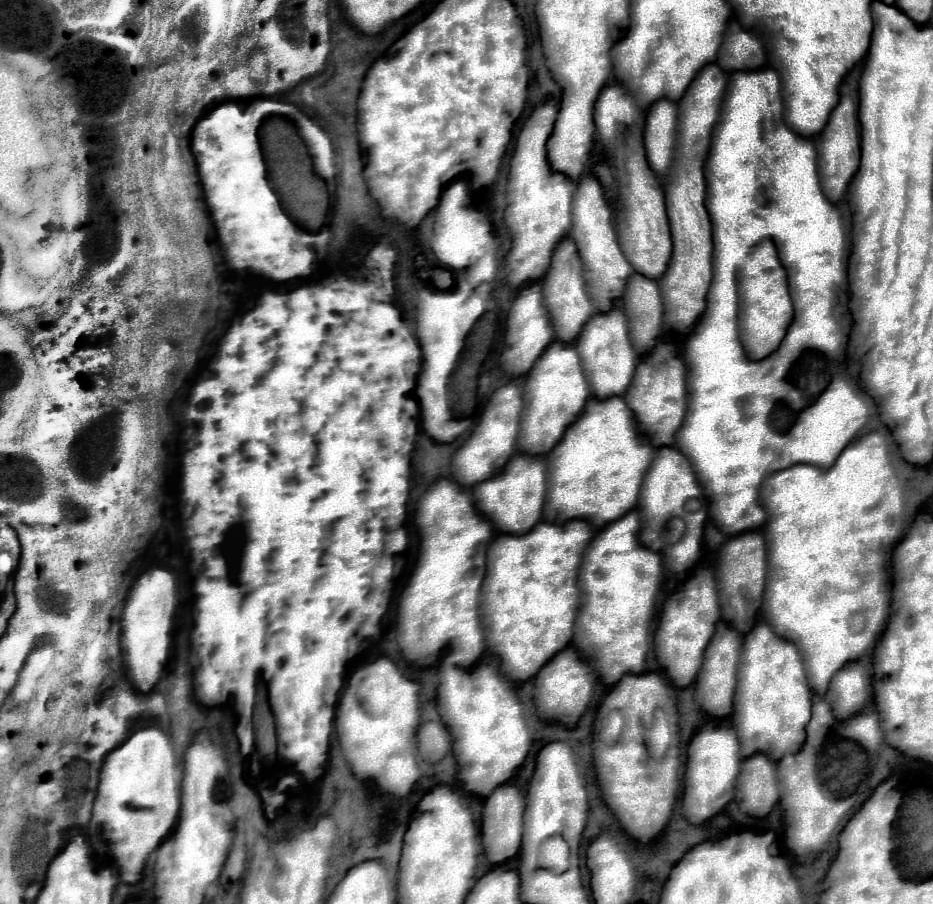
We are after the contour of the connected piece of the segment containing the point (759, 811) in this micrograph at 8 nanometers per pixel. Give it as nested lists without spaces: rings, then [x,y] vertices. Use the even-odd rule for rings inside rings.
[[[754,753],[744,759],[736,783],[738,807],[754,817],[766,817],[778,801],[774,761],[766,753]]]

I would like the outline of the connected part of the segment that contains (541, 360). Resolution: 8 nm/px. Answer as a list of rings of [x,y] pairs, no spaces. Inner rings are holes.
[[[554,339],[528,371],[524,381],[524,409],[520,417],[518,451],[532,455],[546,455],[556,441],[564,435],[564,429],[576,421],[584,401],[588,401],[590,389],[580,367],[580,357],[574,343]]]

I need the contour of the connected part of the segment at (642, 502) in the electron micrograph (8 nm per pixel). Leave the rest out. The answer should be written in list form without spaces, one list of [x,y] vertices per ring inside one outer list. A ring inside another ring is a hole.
[[[658,447],[656,457],[644,477],[644,483],[640,487],[640,497],[638,497],[638,515],[642,519],[642,531],[640,531],[640,541],[654,549],[662,551],[662,539],[660,539],[660,525],[672,517],[680,517],[684,521],[702,521],[702,529],[706,523],[706,499],[702,495],[702,489],[694,477],[694,471],[690,467],[690,461],[672,447]],[[696,501],[700,507],[692,507],[690,503]]]

